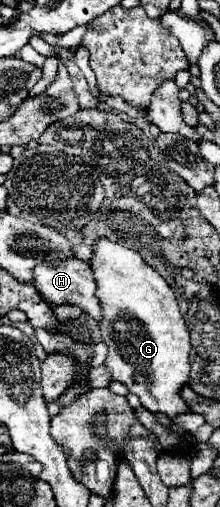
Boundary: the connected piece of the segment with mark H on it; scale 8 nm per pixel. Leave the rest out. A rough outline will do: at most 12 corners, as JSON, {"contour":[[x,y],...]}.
{"contour":[[45,260],[33,284],[51,304],[79,306],[101,320],[89,264]]}

